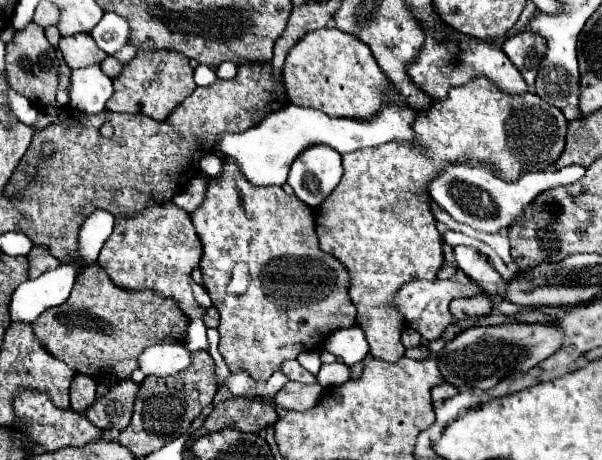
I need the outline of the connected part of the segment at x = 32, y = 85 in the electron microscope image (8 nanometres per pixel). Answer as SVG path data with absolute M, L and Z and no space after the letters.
M31 22L25 30L15 32L15 38L7 44L7 58L5 58L7 60L7 80L19 94L29 98L31 104L39 110L47 106L57 106L55 96L59 88L59 58L53 46L57 46L59 40L61 40L61 34L55 26L49 26L43 34L43 28Z

